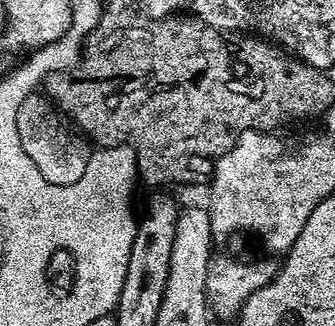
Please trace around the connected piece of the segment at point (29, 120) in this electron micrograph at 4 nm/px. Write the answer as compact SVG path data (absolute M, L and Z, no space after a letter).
M39 92L30 94L21 104L17 112L17 136L29 160L37 164L37 172L56 184L76 182L85 172L93 153L88 139L69 125L68 119L55 109L50 98Z

